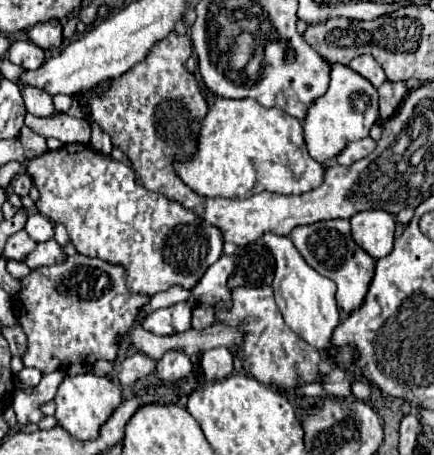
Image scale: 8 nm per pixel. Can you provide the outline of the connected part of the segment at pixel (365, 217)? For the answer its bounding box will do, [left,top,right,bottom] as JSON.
[351,211,395,259]

